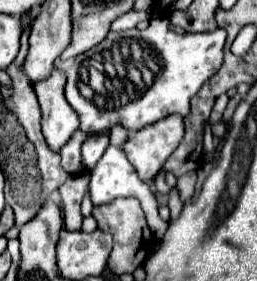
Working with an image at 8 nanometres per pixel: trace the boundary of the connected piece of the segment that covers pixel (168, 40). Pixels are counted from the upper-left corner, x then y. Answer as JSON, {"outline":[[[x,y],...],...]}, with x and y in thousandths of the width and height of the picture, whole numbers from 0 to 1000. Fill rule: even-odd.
{"outline":[[[591,64],[584,93],[568,107],[498,107],[475,114],[467,135],[521,135],[537,142],[537,164],[553,171],[553,199],[529,199],[529,327],[514,356],[475,377],[467,391],[389,391],[358,356],[335,356],[304,327],[304,242],[319,206],[288,221],[257,249],[257,356],[265,370],[311,406],[311,463],[335,470],[342,484],[358,477],[397,477],[428,463],[444,441],[482,448],[490,463],[553,463],[576,441],[599,441],[661,406],[700,406],[724,413],[739,399],[739,349],[778,320],[794,292],[809,292],[848,242],[864,235],[872,206],[872,149],[879,149],[879,114],[864,100],[833,114],[794,114],[794,121],[685,121],[661,100],[654,64]]]}

